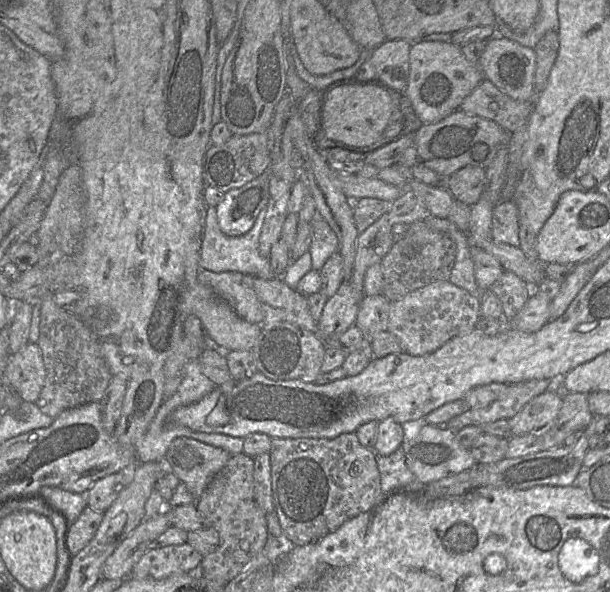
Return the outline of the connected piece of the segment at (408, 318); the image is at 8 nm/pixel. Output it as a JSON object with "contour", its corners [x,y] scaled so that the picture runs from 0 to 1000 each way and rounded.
{"contour":[[[736,473],[716,475],[669,495],[659,507],[639,510],[634,559],[652,573],[661,595],[692,601],[723,588],[738,573],[770,563],[789,535],[789,508]]]}

